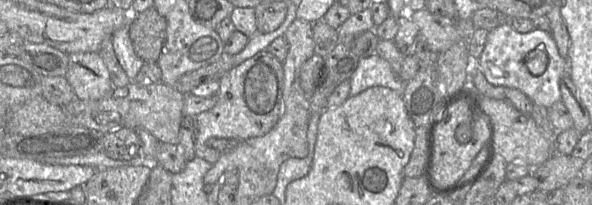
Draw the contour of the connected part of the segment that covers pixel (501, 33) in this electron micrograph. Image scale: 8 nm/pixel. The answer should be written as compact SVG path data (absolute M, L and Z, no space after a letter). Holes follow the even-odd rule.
M510 23L488 32L481 56L473 64L481 69L489 83L517 88L533 104L546 108L561 100L560 80L568 70L568 61L560 55L551 33L538 29L520 33ZM533 51L536 53L529 56Z

